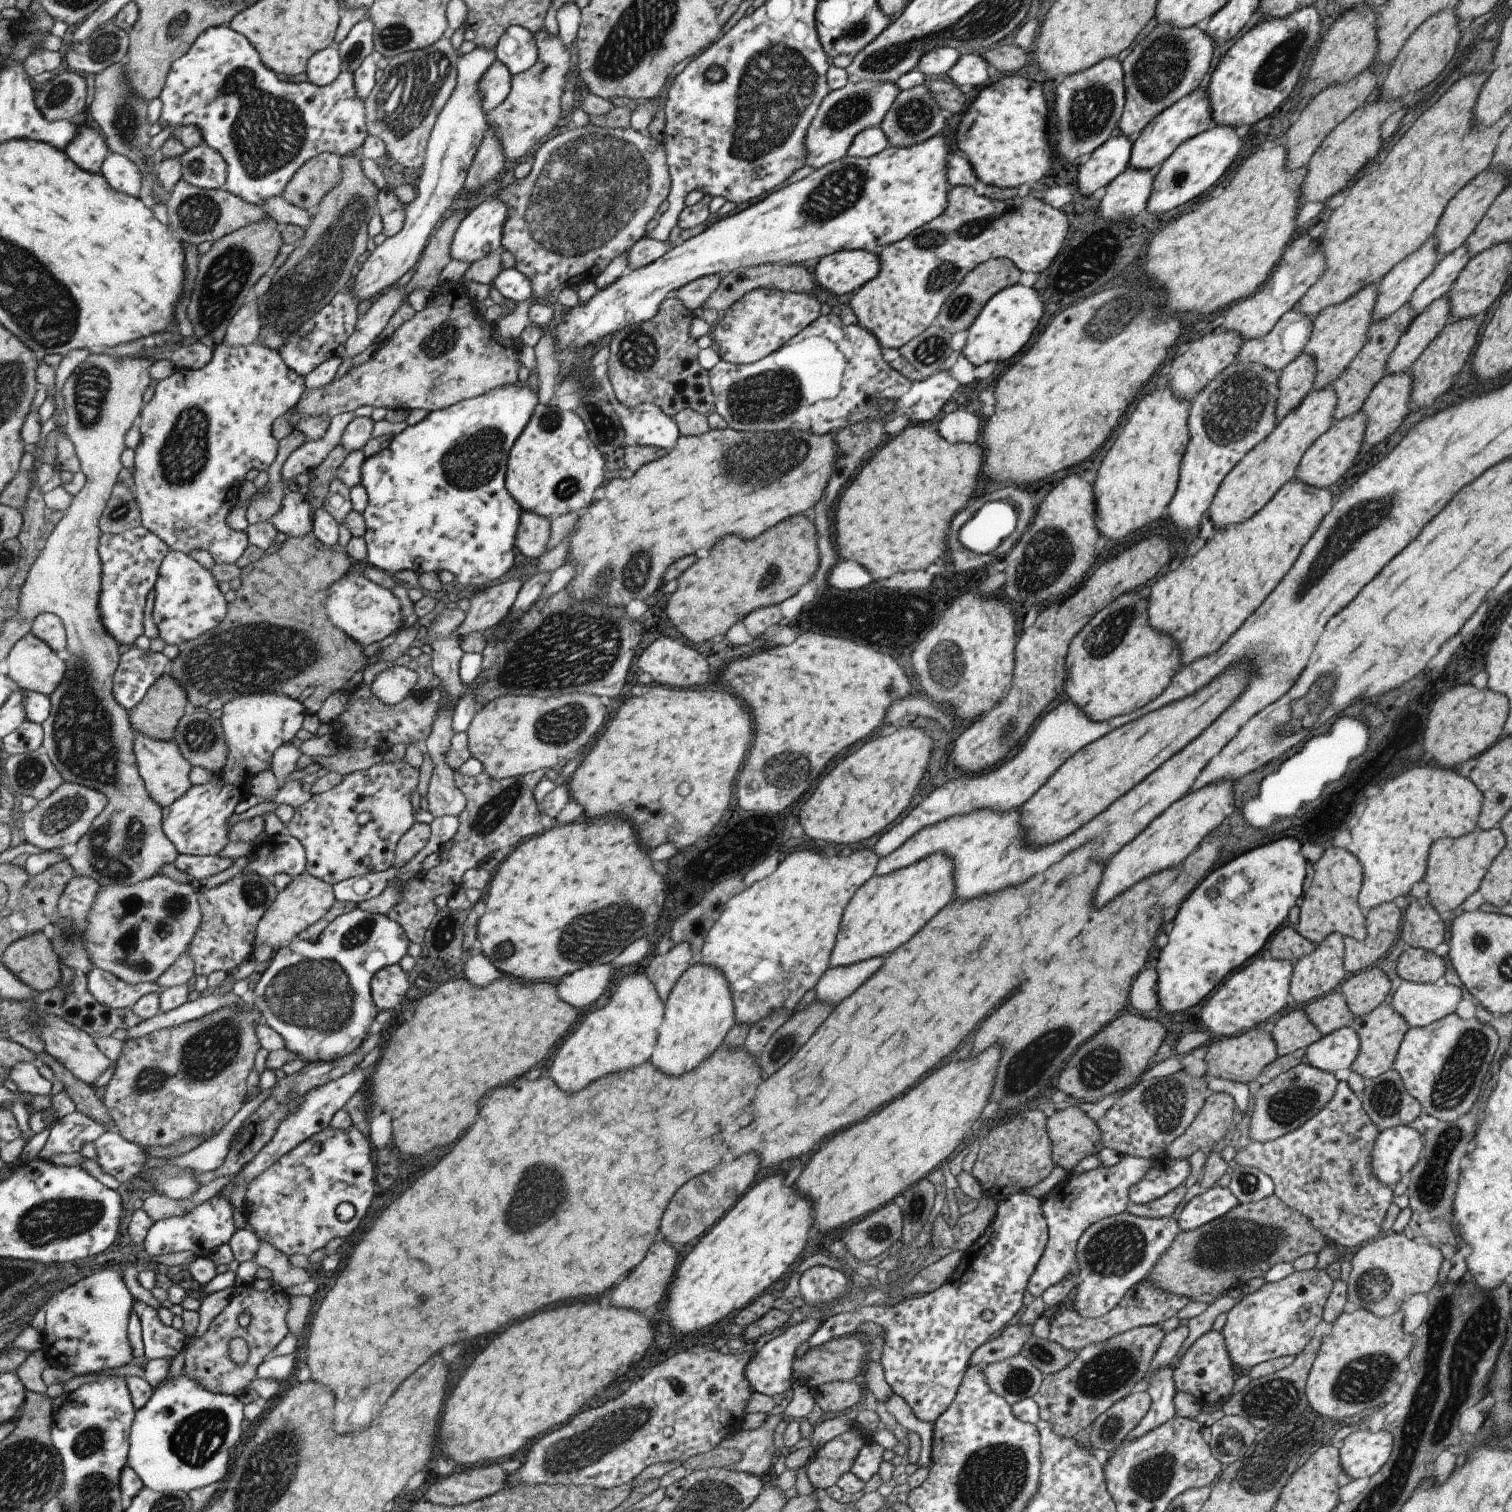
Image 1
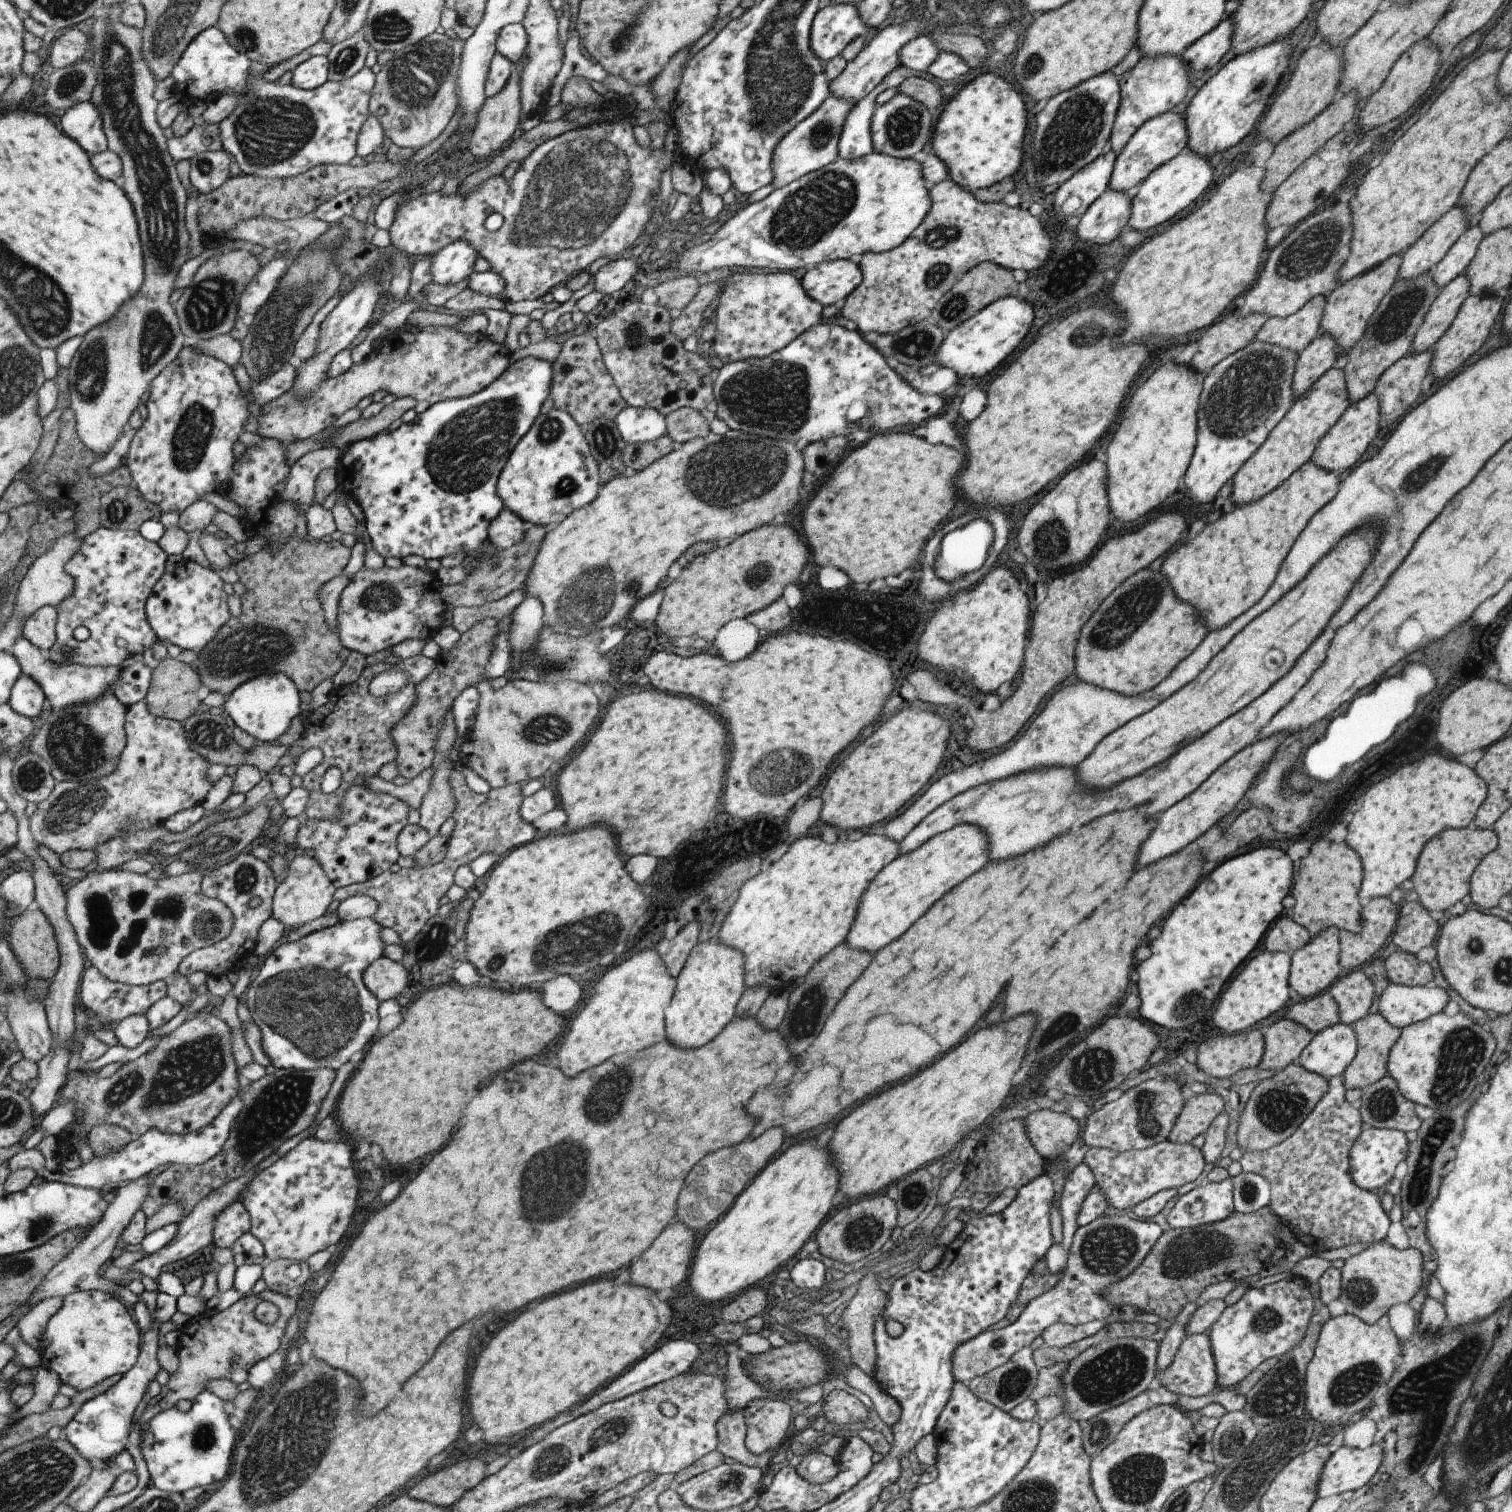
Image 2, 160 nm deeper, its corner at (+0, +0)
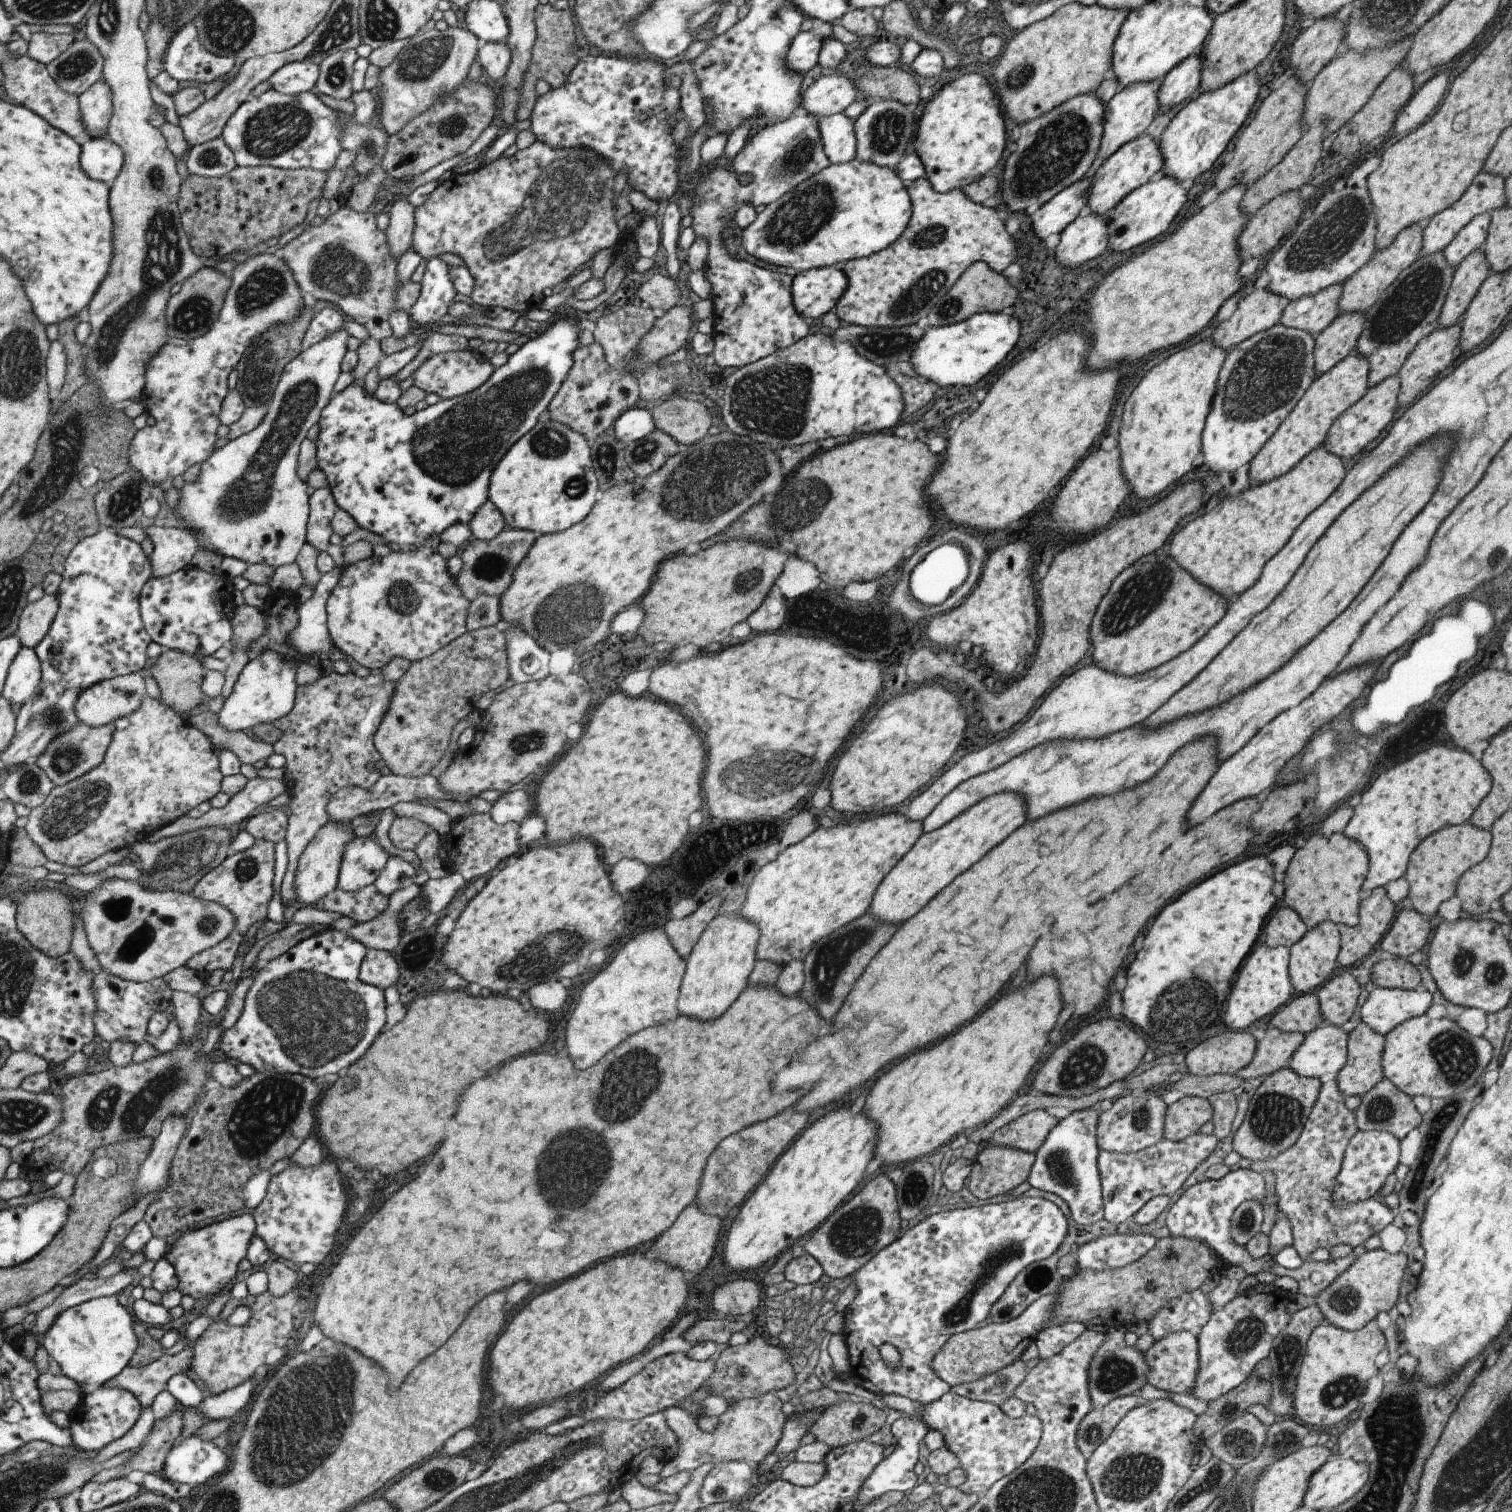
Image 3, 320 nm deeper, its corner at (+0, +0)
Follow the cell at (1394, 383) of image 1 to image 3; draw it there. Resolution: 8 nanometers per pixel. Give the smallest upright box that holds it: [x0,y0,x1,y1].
[1397,323,1460,406]

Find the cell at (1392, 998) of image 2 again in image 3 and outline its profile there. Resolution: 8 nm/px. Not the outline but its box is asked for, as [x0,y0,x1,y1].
[1359,987,1430,1035]

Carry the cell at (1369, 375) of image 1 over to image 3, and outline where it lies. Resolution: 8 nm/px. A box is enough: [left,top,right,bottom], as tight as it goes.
[1353,251,1454,386]

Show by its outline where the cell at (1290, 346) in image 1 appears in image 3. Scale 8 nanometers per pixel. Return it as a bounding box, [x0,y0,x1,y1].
[1279,283,1342,336]

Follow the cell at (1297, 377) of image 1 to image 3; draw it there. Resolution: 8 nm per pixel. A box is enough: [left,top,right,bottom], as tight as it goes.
[1313,311,1364,376]

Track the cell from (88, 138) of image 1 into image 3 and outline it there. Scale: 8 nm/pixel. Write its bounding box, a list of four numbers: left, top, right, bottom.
[80,81,114,138]

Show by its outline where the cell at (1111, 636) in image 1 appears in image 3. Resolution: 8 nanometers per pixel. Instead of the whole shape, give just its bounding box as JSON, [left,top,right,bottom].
[1089,554,1227,676]

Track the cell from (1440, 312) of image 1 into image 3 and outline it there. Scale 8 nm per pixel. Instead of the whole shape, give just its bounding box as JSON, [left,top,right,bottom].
[1436,249,1488,327]

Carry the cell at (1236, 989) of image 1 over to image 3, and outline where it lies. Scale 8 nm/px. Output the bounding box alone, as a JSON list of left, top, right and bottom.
[1223,944,1295,1031]

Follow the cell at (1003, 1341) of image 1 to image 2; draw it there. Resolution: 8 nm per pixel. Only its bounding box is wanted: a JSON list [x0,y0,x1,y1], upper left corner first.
[952,1216,1161,1383]

